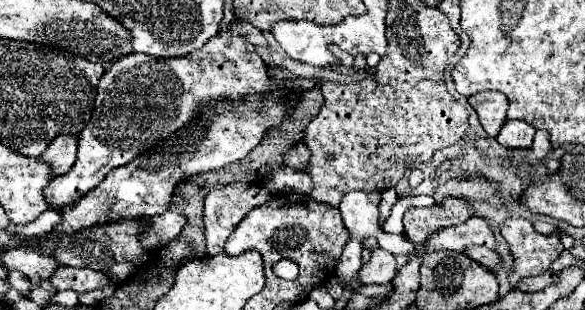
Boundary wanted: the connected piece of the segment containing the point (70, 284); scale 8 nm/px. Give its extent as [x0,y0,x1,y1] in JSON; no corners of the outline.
[50,266,114,294]

